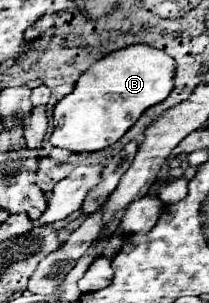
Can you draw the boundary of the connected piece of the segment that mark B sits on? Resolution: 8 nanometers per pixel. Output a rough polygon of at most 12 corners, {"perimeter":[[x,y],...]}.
{"perimeter":[[150,45],[96,61],[56,103],[50,143],[114,145],[174,89]]}

